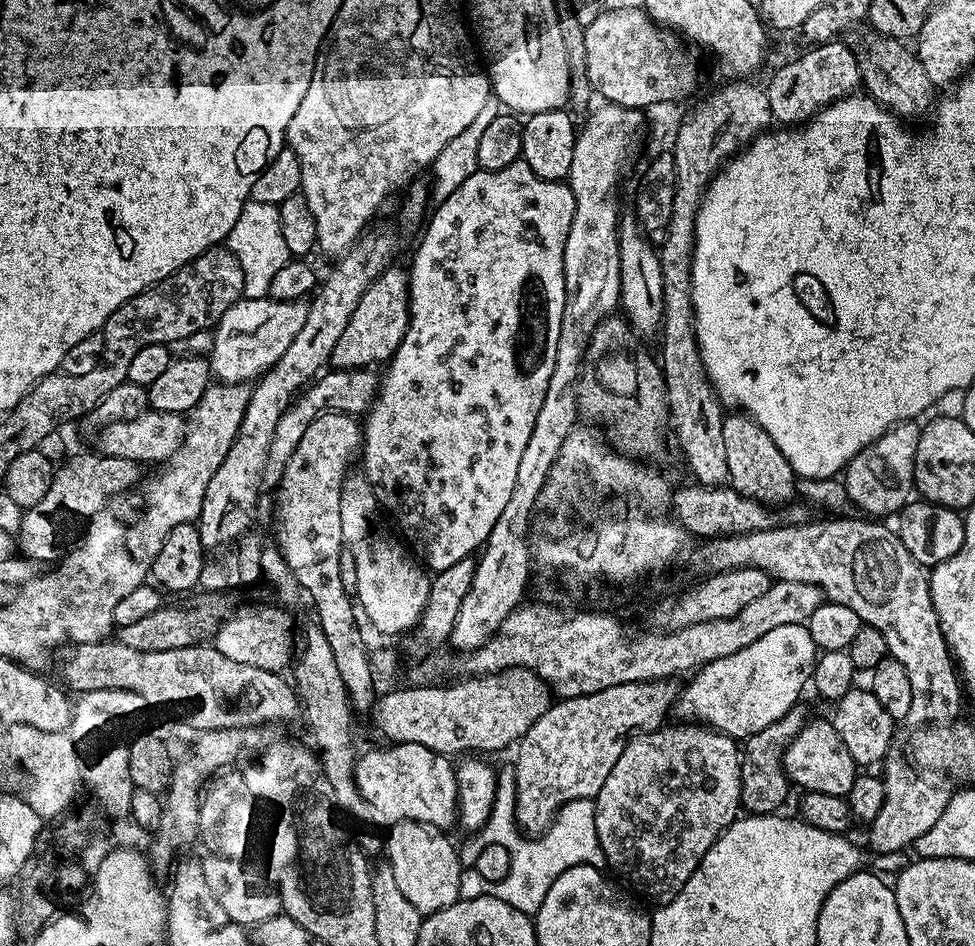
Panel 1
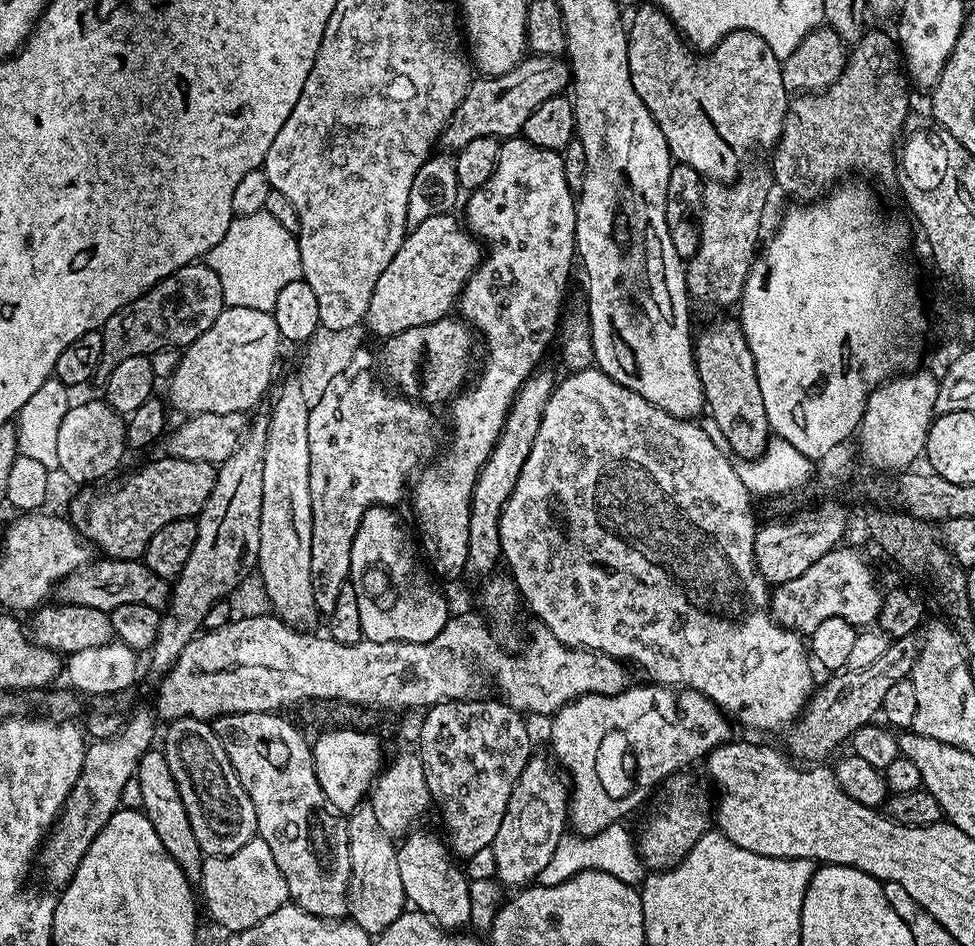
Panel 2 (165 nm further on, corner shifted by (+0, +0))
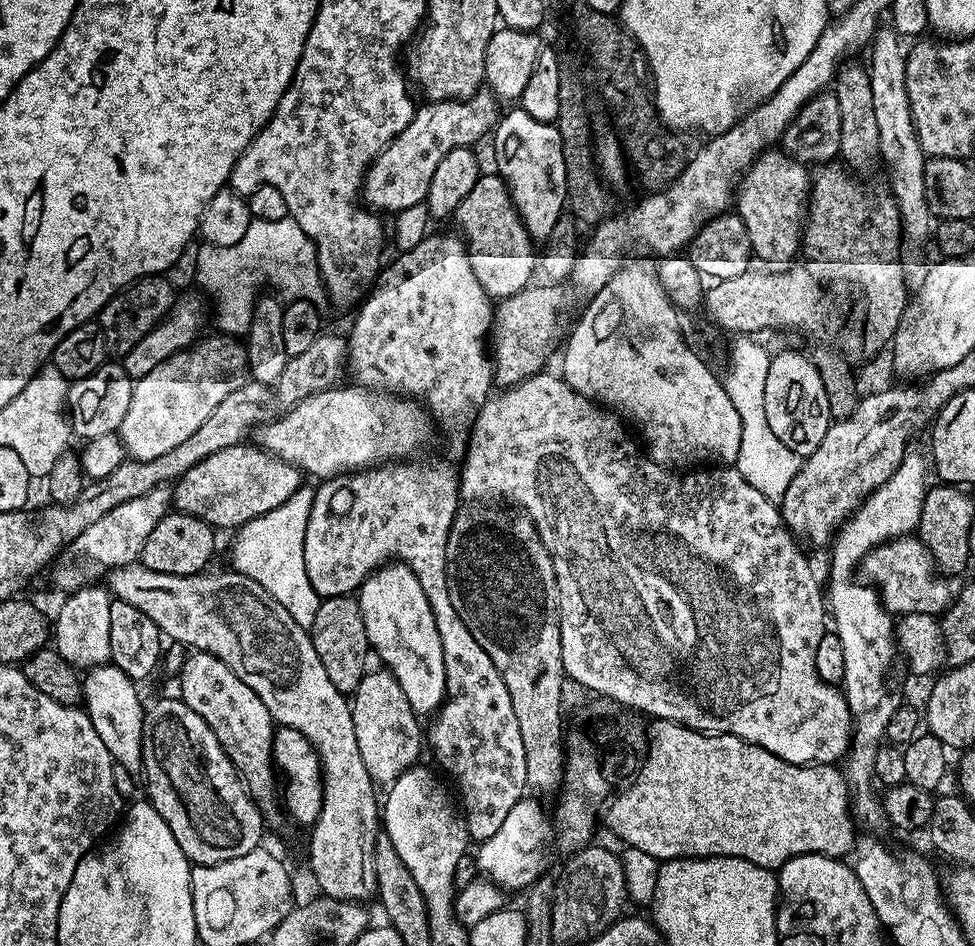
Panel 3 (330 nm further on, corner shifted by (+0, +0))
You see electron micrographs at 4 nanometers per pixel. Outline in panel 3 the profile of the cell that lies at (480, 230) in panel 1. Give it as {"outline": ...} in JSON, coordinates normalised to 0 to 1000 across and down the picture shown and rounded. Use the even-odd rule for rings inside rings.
{"outline":[[[526,113],[526,118],[521,118],[512,124],[511,130],[504,141],[505,156],[509,160],[508,181],[517,190],[521,198],[522,205],[525,206],[525,216],[529,220],[529,225],[533,228],[537,242],[547,255],[559,256],[564,252],[564,245],[575,227],[581,224],[581,171],[576,167],[576,146],[574,135],[570,131],[552,129],[552,125],[544,125],[536,114]]]}

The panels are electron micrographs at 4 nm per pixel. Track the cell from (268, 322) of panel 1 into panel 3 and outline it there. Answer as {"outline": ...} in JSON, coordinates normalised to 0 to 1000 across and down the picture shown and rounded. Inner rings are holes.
{"outline":[[[221,354],[214,359],[206,358],[188,372],[181,372],[173,381],[167,381],[162,387],[158,387],[154,395],[136,405],[133,433],[129,433],[129,442],[125,442],[125,450],[121,458],[127,469],[127,477],[134,485],[153,486],[178,476],[178,471],[191,467],[191,463],[195,463],[195,459],[199,459],[199,455],[203,455],[203,450],[207,450],[207,446],[215,442],[215,437],[223,429],[228,429],[229,423],[235,416],[240,416],[244,408],[251,406],[255,396],[251,365],[245,358]]]}

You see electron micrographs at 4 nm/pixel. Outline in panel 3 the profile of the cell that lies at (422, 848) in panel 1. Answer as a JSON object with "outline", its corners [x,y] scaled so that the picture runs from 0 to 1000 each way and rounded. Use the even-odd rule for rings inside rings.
{"outline":[[[394,706],[374,711],[361,734],[360,745],[363,776],[367,781],[367,793],[370,794],[376,817],[385,828],[400,829],[430,804],[428,801],[432,793],[435,793],[435,774],[431,759],[402,711]]]}

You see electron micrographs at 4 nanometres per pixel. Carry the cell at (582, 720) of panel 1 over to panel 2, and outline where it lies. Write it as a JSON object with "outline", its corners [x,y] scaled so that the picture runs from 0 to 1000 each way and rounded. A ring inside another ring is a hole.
{"outline":[[[548,797],[532,819],[531,827],[524,836],[519,860],[507,884],[509,926],[519,934],[533,939],[547,933],[566,910],[571,894],[579,883],[585,860],[585,835],[562,812],[560,802]]]}

